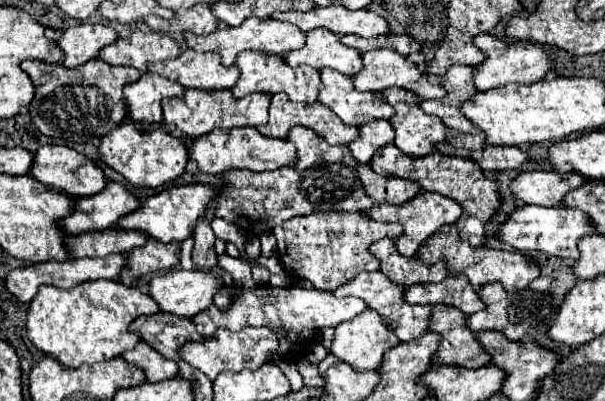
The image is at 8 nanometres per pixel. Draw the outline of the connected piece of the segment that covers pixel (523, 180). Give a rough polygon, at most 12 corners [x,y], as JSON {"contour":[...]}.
{"contour":[[555,170],[521,172],[511,190],[517,200],[563,206],[563,196],[587,178]]}

